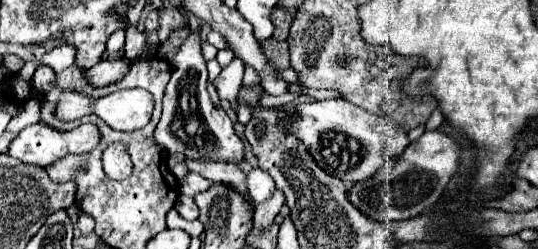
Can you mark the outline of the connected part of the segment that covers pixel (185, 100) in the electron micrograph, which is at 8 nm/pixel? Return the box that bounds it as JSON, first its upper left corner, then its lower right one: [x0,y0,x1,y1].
[154,29,246,167]

